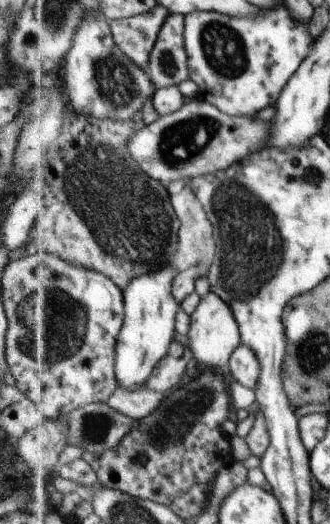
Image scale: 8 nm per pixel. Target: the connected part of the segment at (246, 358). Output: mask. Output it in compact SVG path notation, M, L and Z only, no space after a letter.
M241 345L231 359L234 377L248 389L256 390L262 375L262 361L256 351L246 345Z

